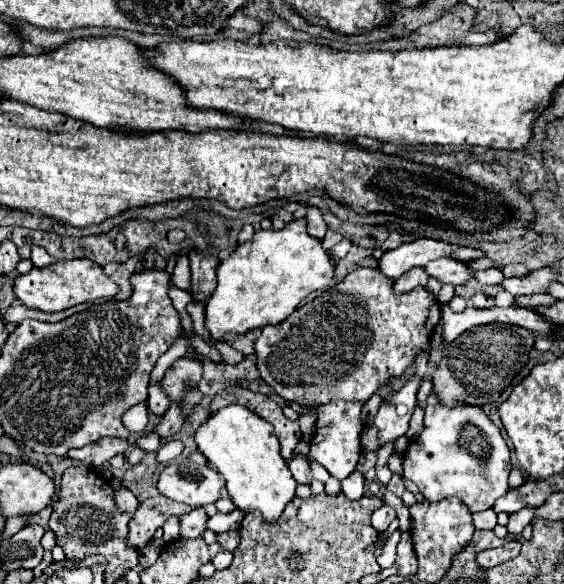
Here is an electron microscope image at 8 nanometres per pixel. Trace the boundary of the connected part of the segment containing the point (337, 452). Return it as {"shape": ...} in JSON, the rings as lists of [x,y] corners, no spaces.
{"shape":[[[326,403],[324,407],[316,409],[318,421],[316,421],[316,435],[312,437],[310,443],[310,457],[338,481],[346,479],[354,471],[362,453],[360,433],[364,429],[364,423],[360,411],[362,403]]]}

